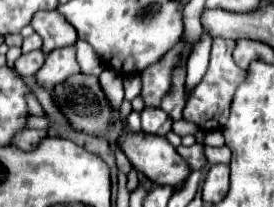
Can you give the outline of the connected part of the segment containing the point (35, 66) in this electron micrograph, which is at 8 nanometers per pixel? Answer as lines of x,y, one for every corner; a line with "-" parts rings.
34,50
34,52
22,54
16,60
16,72
20,76
32,76
32,74
36,74
40,70
42,64
44,64
44,54
40,50

